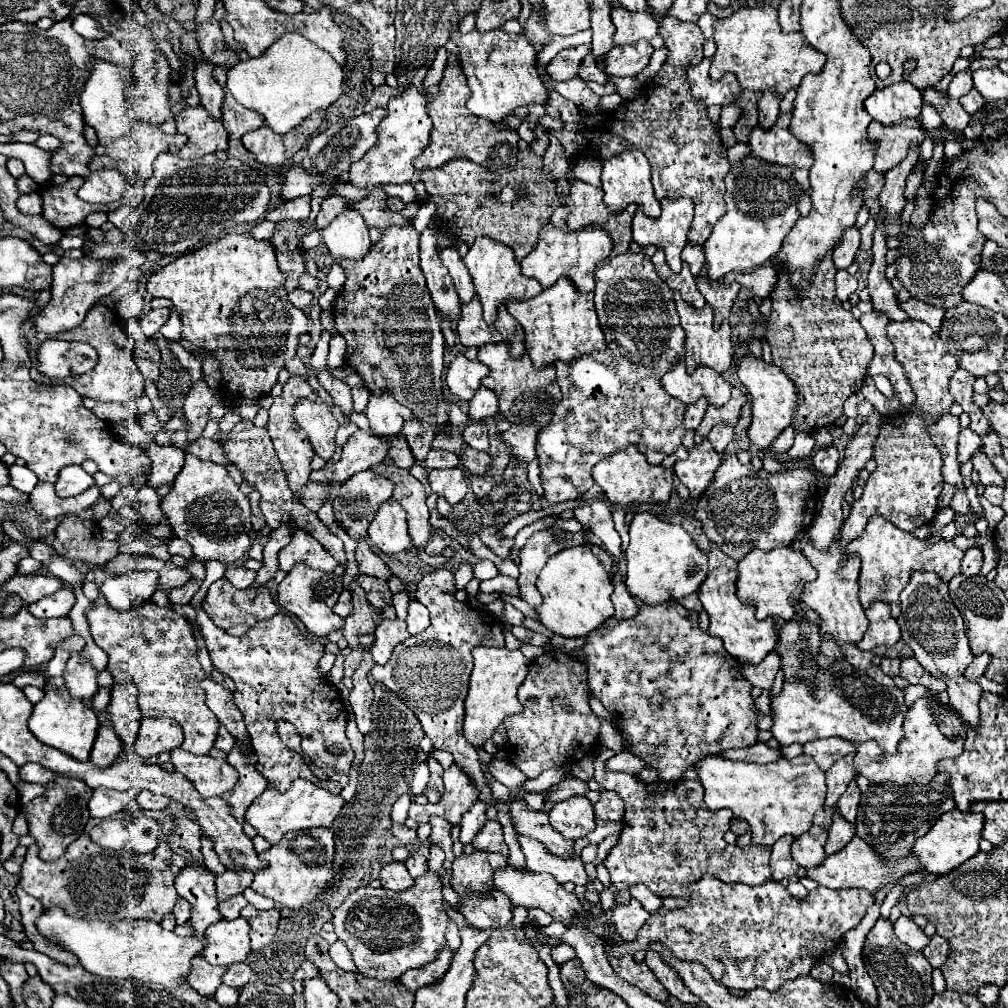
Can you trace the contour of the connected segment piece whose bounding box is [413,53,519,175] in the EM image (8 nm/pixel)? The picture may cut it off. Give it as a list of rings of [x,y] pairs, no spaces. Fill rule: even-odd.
[[[451,53],[447,59],[447,67],[443,71],[443,79],[439,83],[439,93],[435,97],[431,97],[431,101],[427,105],[427,113],[433,119],[431,145],[419,155],[419,159],[415,159],[415,163],[413,163],[415,169],[419,169],[419,171],[437,169],[437,167],[443,167],[445,163],[449,163],[451,159],[457,159],[457,157],[469,159],[477,165],[483,165],[487,171],[493,171],[499,175],[503,175],[515,167],[517,153],[519,153],[517,131],[499,129],[495,123],[489,123],[487,119],[471,115],[465,107],[469,93],[471,91],[467,87],[463,69],[461,69],[457,57]]]

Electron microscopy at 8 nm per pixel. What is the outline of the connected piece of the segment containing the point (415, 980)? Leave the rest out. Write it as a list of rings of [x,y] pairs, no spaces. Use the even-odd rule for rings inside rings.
[[[445,947],[441,953],[439,953],[439,959],[435,963],[429,963],[425,967],[419,967],[419,969],[411,969],[407,971],[399,981],[411,991],[415,993],[419,987],[427,987],[427,983],[435,983],[435,979],[439,979],[439,975],[443,975],[443,971],[447,971],[451,963],[451,951]]]

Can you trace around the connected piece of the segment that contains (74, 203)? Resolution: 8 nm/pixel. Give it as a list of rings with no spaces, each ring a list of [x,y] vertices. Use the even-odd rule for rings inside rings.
[[[69,177],[69,181],[61,187],[55,187],[55,185],[49,185],[47,189],[41,191],[41,197],[43,197],[43,217],[55,225],[57,229],[65,231],[65,229],[71,229],[71,227],[77,227],[77,225],[83,225],[85,223],[85,217],[93,211],[113,211],[113,209],[119,209],[123,205],[129,205],[133,199],[141,199],[141,185],[143,181],[135,181],[135,187],[129,187],[127,189],[127,195],[121,199],[121,201],[115,201],[115,203],[107,203],[107,205],[91,205],[91,203],[85,203],[77,197],[77,191],[79,187],[85,183],[85,177]]]

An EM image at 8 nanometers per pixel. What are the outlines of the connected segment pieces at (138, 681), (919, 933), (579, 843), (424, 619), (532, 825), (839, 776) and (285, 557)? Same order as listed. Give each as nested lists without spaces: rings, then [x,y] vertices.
[[[153,601],[143,603],[143,607],[135,607],[128,611],[115,611],[111,605],[91,605],[85,613],[93,641],[109,655],[107,671],[113,675],[115,681],[133,683],[139,691],[139,709],[143,717],[169,717],[177,721],[185,733],[183,749],[193,755],[207,755],[217,739],[219,719],[211,715],[211,709],[205,705],[205,695],[201,689],[185,687],[187,679],[205,679],[207,673],[199,667],[197,659],[197,643],[193,639],[193,627],[187,619],[175,613],[169,607],[157,607]]]
[[[901,915],[897,921],[895,921],[895,935],[911,949],[915,951],[921,951],[927,943],[929,943],[929,937],[923,933],[923,929],[919,929],[911,917],[905,917]]]
[[[597,819],[597,827],[595,827],[595,831],[593,831],[593,833],[589,833],[587,837],[583,837],[583,839],[577,839],[577,841],[575,841],[575,853],[579,855],[579,853],[581,853],[581,849],[583,849],[585,845],[589,845],[589,843],[601,843],[607,835],[611,835],[611,833],[619,833],[621,829],[623,829],[623,825],[621,825],[621,823]]]
[[[413,599],[409,603],[409,607],[407,607],[407,619],[405,619],[405,623],[407,623],[407,631],[411,635],[417,635],[417,633],[425,631],[429,627],[429,611],[427,611],[427,607]]]
[[[509,797],[507,799],[507,805],[509,805],[509,815],[511,815],[511,823],[517,831],[517,835],[525,835],[525,837],[531,837],[539,843],[543,843],[547,847],[547,851],[551,851],[553,855],[559,855],[559,857],[573,857],[573,841],[567,841],[563,839],[549,823],[549,817],[543,813],[543,811],[535,811],[535,809],[529,809],[525,799],[515,799],[515,797]]]
[[[845,755],[843,759],[837,759],[829,771],[825,771],[825,783],[827,783],[827,799],[825,809],[831,809],[837,805],[839,797],[845,793],[851,779],[857,777],[857,771],[853,767],[853,755]]]
[[[295,529],[293,539],[283,551],[279,551],[279,569],[289,573],[295,563],[305,563],[307,567],[321,569],[331,573],[337,567],[337,561],[323,549],[323,545],[303,529]]]

